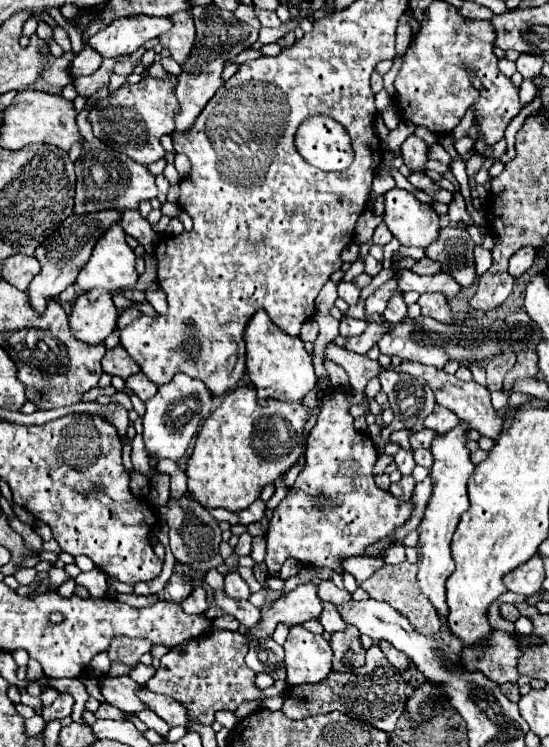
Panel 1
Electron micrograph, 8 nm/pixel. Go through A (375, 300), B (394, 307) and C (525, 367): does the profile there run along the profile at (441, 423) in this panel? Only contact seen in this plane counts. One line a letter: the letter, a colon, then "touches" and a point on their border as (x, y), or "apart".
A: apart
B: apart
C: apart

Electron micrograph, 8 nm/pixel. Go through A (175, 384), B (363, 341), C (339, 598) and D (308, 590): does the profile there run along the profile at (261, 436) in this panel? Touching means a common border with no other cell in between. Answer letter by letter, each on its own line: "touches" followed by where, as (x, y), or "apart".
A: touches (199, 427)
B: apart
C: apart
D: apart

